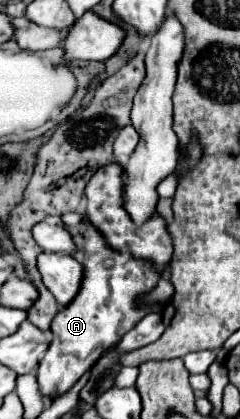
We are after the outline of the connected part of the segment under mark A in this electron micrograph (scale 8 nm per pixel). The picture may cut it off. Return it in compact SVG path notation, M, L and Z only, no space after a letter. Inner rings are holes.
M85 224L83 232L83 266L85 276L75 300L69 302L63 310L55 314L51 320L53 342L47 348L39 364L39 390L43 396L59 396L67 392L85 370L89 370L95 360L101 356L105 348L119 342L125 332L135 328L135 324L151 310L137 310L135 296L149 292L157 286L159 276L153 272L153 264L149 260L133 260L133 256L125 256L123 252L113 252L105 240L101 240L101 232L93 228L93 224Z

